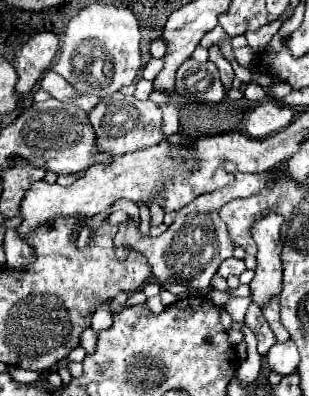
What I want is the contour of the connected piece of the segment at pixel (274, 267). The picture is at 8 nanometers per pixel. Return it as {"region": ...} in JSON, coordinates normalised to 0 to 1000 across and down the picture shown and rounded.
{"region":[[[874,535],[867,545],[816,566],[816,601],[828,606],[835,621],[828,641],[835,667],[809,727],[816,727],[816,758],[828,758],[835,773],[848,773],[867,753],[906,742],[913,727],[913,662],[906,662],[913,561],[919,556],[906,551],[906,540]]]}

